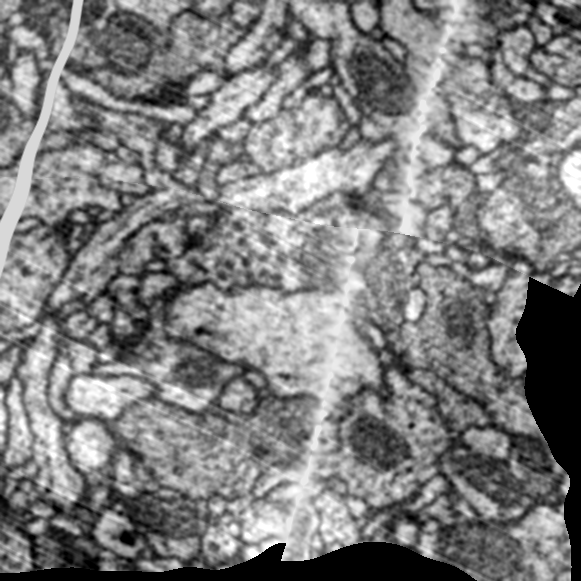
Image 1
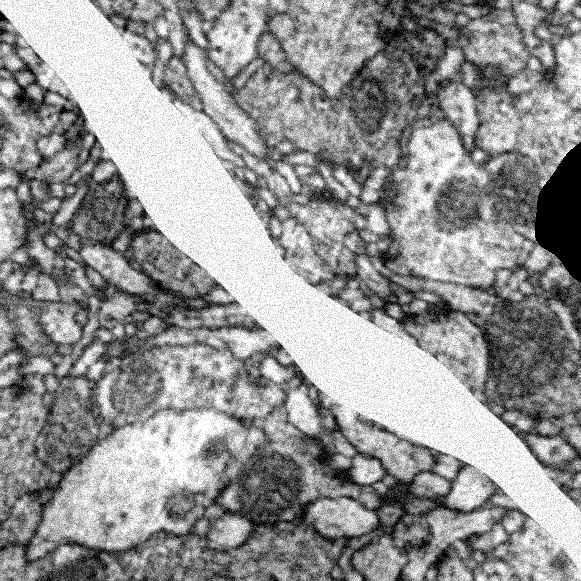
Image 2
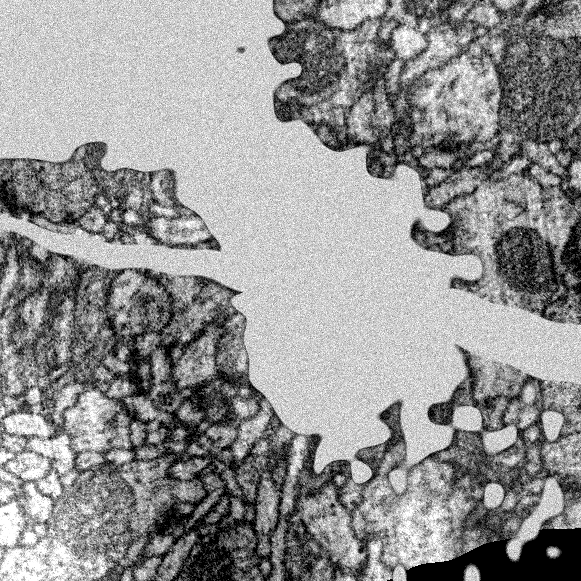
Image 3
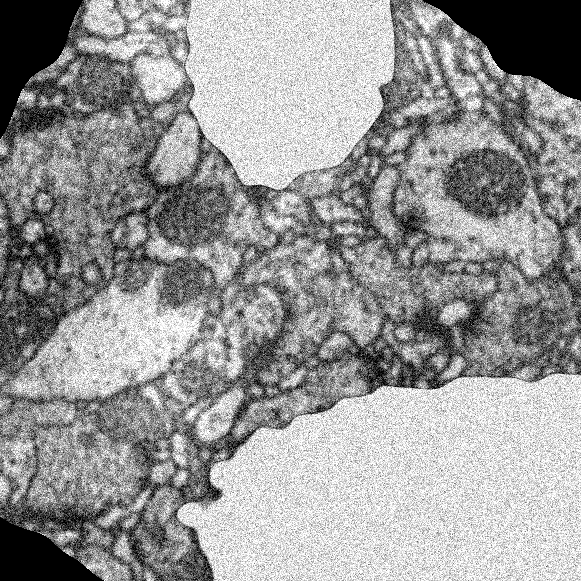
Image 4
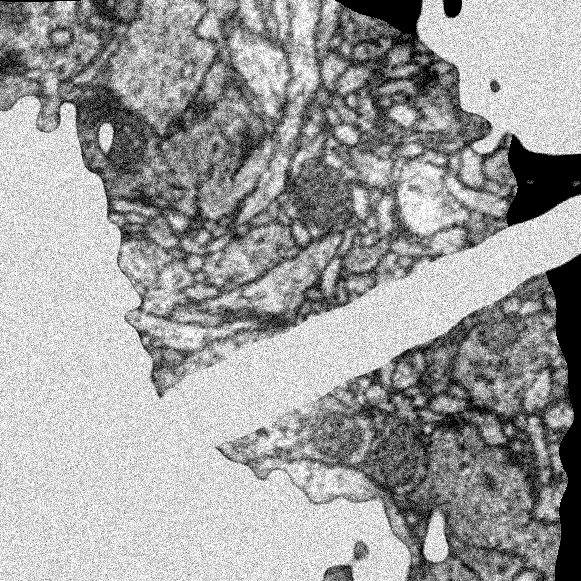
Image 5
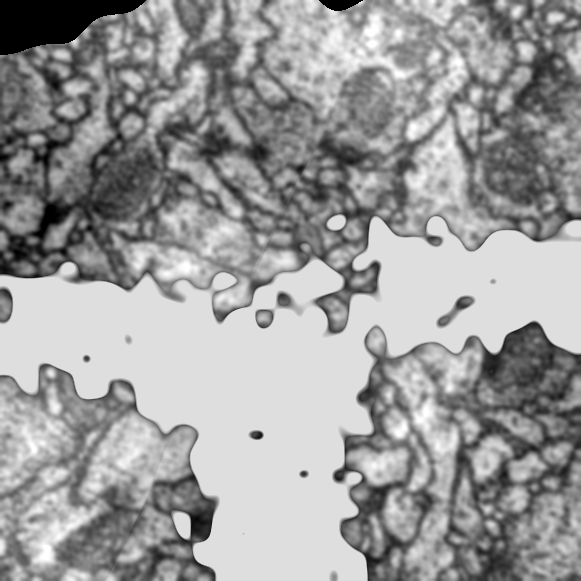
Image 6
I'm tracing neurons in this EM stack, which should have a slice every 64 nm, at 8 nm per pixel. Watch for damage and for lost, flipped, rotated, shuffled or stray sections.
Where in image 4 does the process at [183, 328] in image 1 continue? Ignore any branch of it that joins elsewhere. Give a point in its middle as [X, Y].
[148, 313]

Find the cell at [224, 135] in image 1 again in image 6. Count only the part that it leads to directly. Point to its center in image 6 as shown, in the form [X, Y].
[262, 222]

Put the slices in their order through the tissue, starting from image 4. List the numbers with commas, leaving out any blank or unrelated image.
4, 3, 2, 5, 6, 1

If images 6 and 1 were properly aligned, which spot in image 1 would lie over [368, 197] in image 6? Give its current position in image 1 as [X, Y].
[143, 136]

